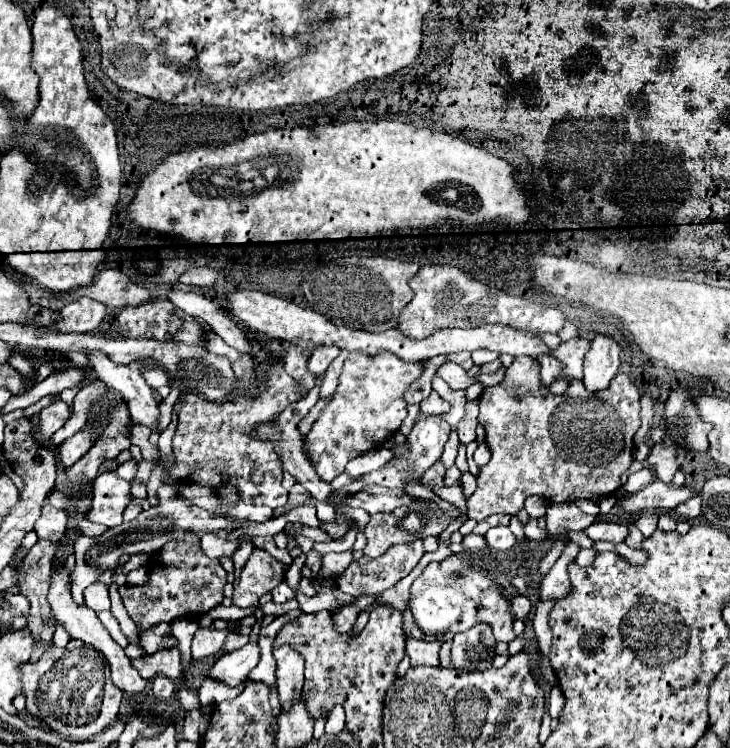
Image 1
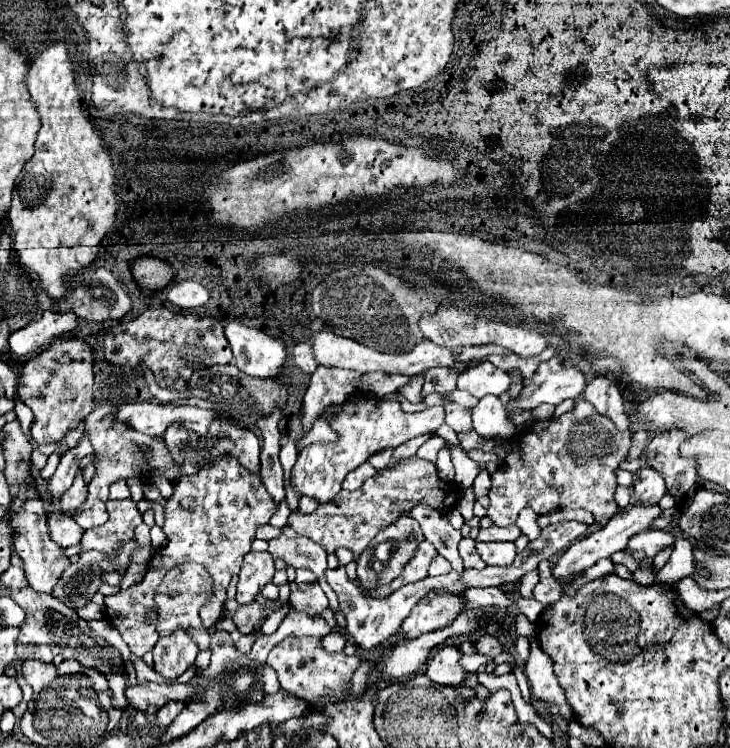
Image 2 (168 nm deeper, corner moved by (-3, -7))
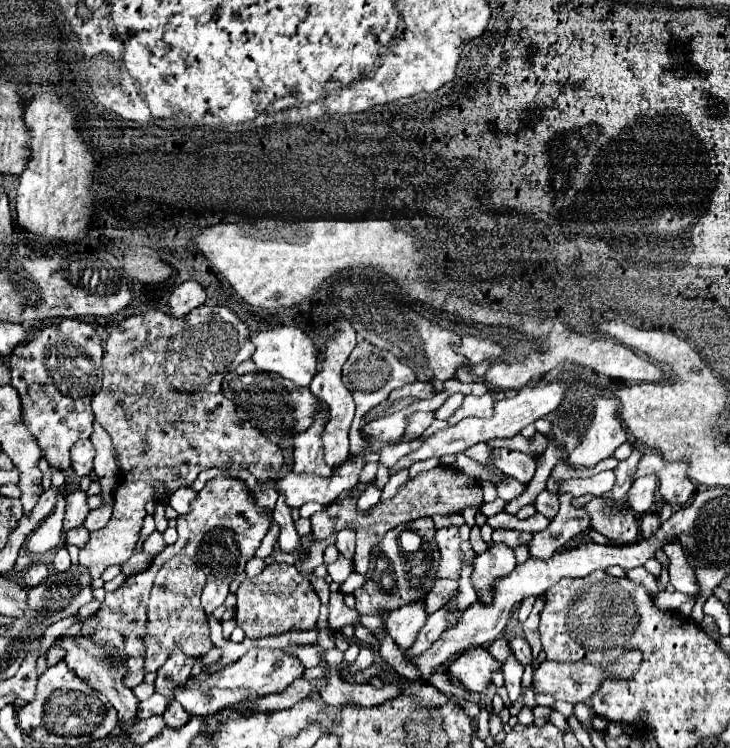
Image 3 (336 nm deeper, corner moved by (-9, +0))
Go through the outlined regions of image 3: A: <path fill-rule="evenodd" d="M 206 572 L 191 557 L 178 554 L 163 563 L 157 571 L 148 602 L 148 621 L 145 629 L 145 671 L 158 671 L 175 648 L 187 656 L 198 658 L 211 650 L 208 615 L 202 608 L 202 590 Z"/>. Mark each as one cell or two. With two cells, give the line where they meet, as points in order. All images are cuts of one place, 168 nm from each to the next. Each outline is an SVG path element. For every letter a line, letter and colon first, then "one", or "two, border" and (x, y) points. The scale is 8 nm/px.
A: one

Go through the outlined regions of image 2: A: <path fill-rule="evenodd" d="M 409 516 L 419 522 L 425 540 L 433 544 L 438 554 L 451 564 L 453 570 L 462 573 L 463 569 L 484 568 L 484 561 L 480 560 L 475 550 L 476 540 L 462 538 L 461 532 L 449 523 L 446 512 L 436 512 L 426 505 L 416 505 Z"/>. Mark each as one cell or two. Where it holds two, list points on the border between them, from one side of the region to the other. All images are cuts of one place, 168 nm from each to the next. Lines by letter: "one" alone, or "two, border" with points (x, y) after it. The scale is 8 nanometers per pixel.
A: two, border (461, 537), (457, 545), (457, 551), (463, 568)

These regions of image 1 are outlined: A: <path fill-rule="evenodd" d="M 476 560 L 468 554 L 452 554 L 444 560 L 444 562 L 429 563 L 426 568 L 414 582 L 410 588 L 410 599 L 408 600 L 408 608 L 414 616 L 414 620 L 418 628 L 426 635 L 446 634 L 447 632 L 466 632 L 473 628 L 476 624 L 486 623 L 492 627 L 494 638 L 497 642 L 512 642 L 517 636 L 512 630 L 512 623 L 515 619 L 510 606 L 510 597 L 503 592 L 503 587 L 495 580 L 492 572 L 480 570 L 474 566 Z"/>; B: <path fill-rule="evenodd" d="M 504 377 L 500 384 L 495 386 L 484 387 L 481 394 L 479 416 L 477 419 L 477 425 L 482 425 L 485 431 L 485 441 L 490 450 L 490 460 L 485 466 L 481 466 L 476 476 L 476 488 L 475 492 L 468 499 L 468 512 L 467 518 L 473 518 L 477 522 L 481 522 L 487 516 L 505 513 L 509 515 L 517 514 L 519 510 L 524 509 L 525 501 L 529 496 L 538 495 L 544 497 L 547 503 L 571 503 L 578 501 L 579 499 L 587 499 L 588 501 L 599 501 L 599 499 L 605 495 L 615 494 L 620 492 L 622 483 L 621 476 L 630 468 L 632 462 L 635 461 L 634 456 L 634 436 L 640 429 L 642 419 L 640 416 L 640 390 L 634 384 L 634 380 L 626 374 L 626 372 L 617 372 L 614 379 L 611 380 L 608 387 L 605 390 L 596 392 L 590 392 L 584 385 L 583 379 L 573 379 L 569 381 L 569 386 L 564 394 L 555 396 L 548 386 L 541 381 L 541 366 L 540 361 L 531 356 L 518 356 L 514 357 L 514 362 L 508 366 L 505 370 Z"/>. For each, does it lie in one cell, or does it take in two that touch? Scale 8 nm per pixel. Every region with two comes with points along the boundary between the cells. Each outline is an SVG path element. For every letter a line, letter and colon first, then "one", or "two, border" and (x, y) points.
A: one
B: one

